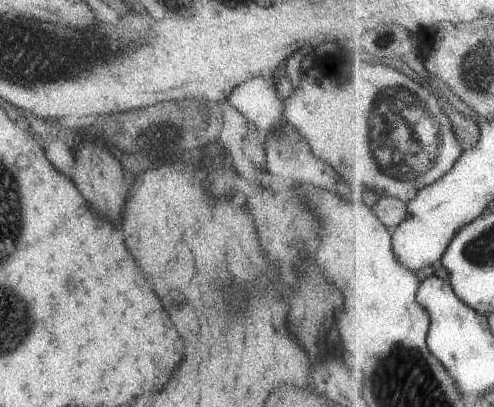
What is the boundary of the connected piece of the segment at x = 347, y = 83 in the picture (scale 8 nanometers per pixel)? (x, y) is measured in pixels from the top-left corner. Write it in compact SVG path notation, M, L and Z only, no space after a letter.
M343 49L330 50L328 54L328 60L320 58L316 66L301 72L300 86L285 100L282 110L284 122L300 132L316 158L329 164L348 184L367 186L374 197L398 197L407 203L455 168L467 150L456 134L452 118L426 82L421 78L413 80L379 60L352 55Z

